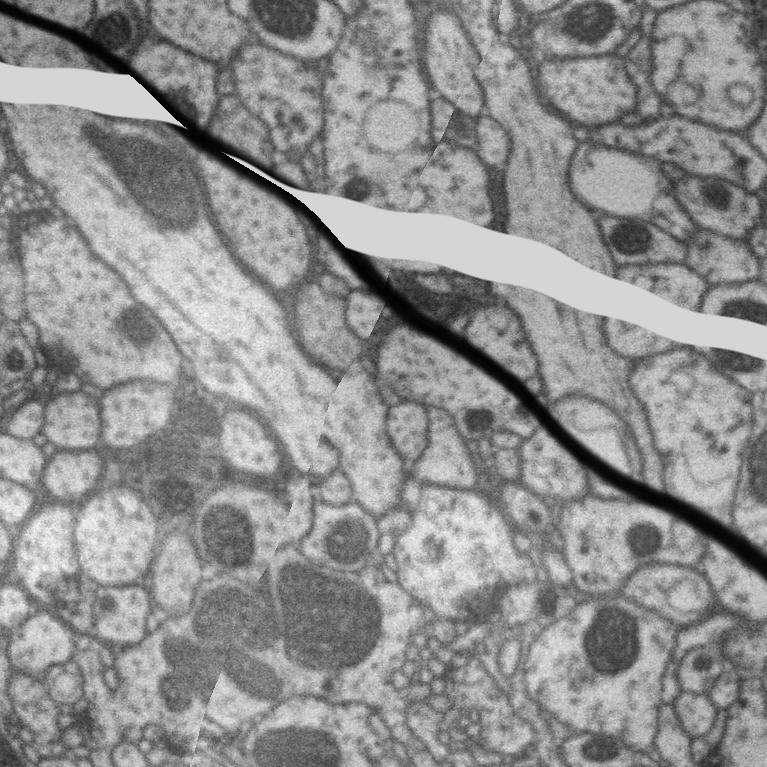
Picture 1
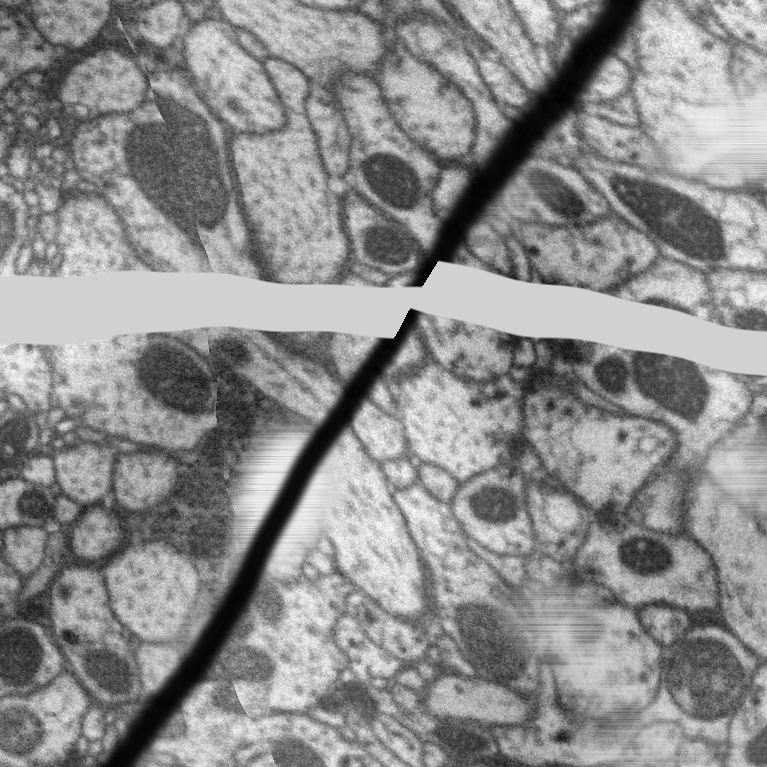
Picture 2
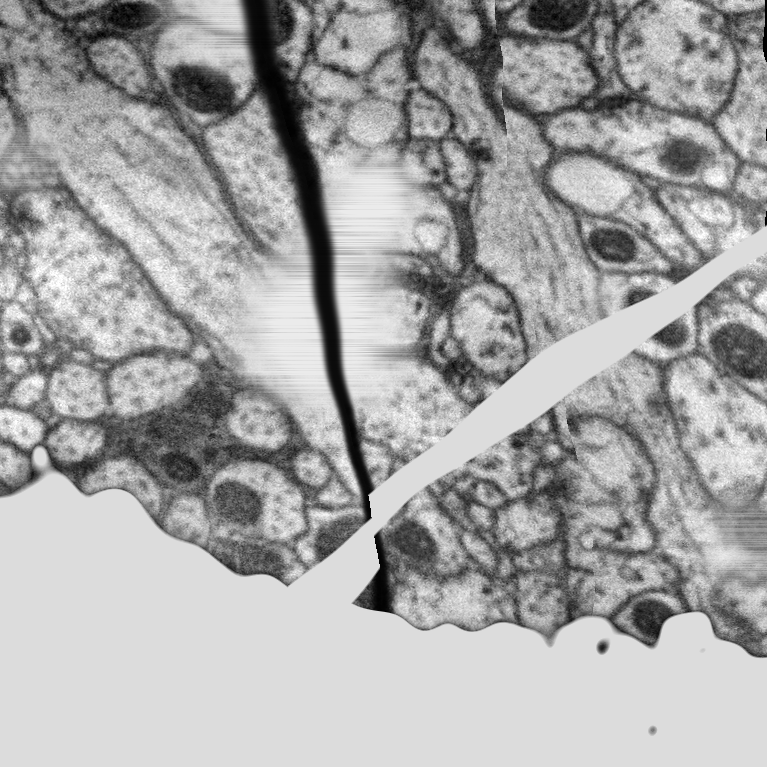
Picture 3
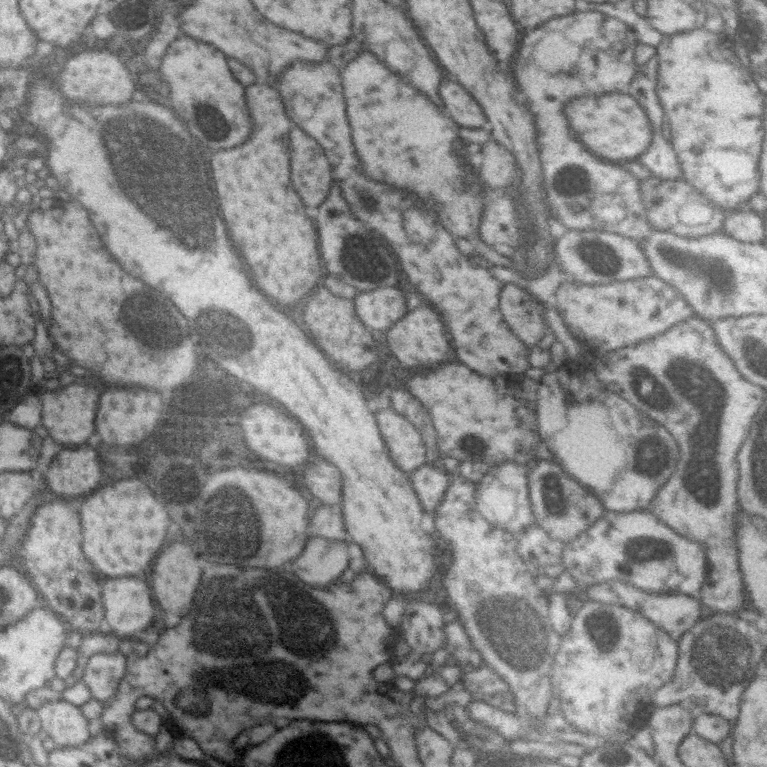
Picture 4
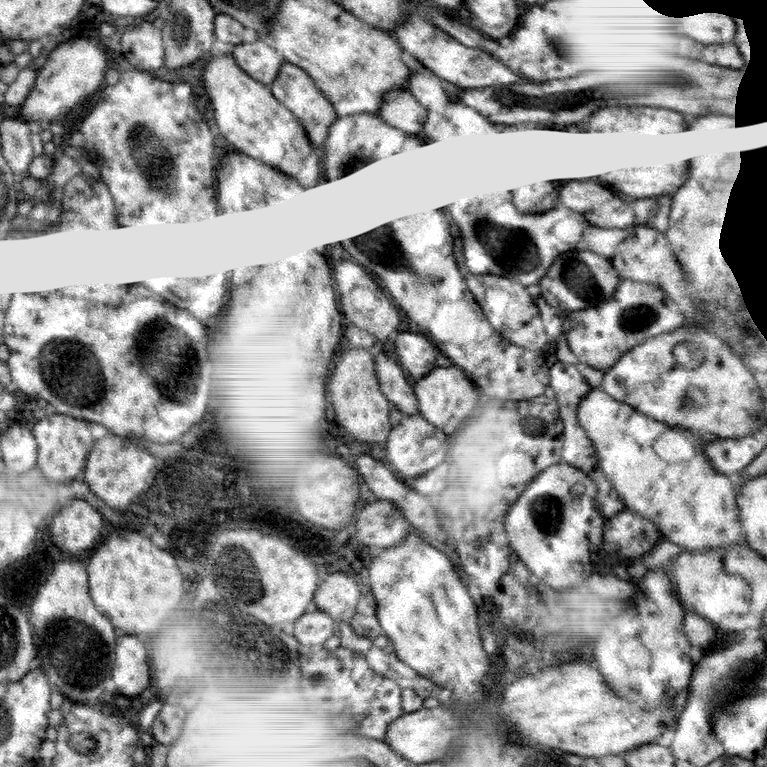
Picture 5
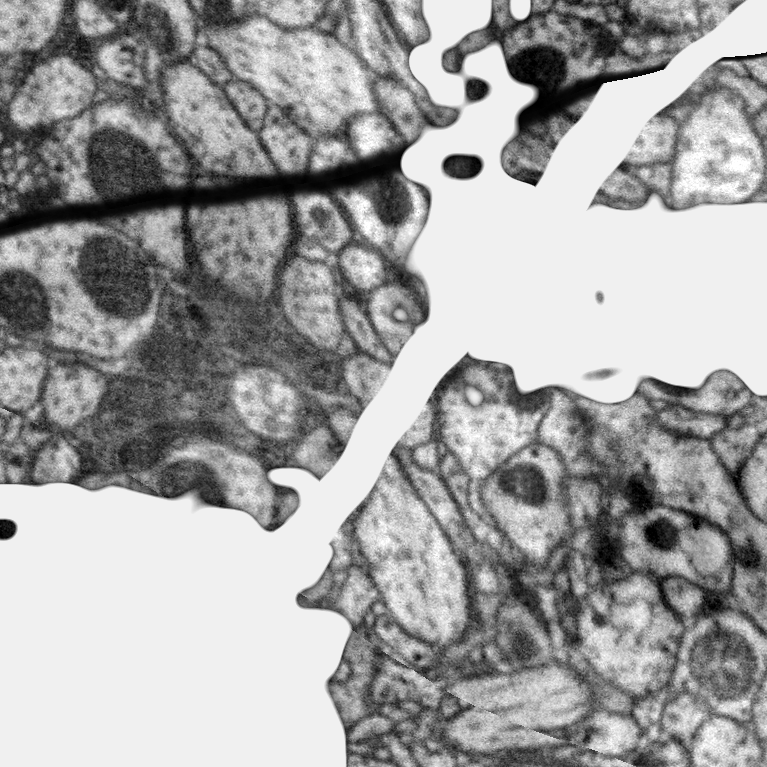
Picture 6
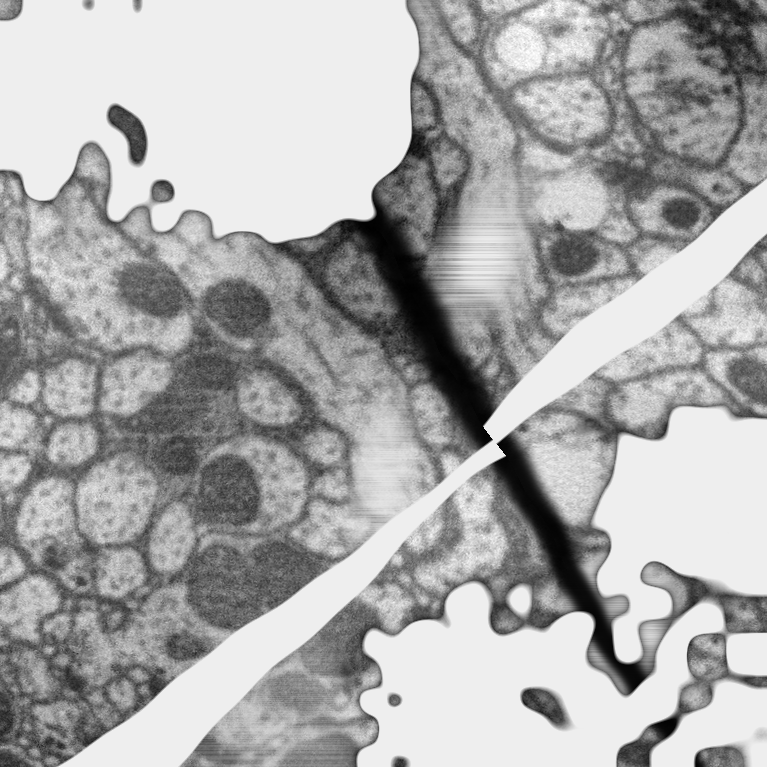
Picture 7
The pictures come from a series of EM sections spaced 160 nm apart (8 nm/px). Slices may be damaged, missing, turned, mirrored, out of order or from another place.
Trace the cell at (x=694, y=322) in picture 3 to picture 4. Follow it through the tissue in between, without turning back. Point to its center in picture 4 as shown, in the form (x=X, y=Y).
(x=610, y=317)

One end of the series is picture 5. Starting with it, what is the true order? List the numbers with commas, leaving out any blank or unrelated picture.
5, 6, 2, 4, 7, 1, 3

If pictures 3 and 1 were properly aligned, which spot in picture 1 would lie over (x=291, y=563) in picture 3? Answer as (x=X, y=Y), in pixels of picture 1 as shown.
(x=297, y=559)

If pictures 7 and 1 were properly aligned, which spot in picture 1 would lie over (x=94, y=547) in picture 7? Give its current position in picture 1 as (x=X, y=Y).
(x=95, y=593)

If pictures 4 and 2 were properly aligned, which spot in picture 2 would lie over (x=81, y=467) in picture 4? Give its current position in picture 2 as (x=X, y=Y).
(x=102, y=519)

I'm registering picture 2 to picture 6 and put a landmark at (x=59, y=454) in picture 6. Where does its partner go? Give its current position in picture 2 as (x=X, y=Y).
(x=99, y=536)

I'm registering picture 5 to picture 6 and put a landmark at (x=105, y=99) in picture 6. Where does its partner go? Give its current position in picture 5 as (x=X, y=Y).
(x=127, y=70)

